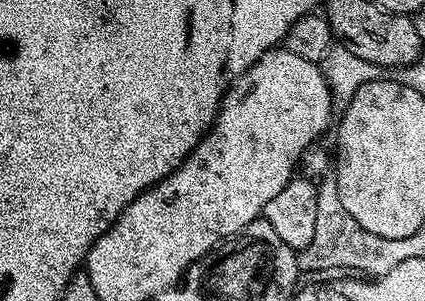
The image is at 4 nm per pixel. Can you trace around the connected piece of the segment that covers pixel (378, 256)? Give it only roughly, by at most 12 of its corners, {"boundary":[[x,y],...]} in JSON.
{"boundary":[[334,173],[317,185],[313,240],[300,271],[378,276],[397,244],[365,232],[337,192]]}

